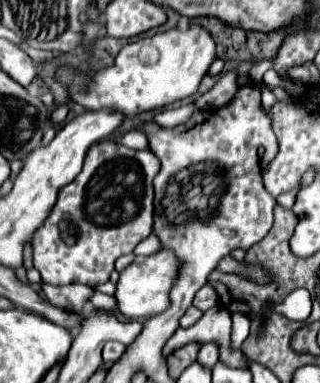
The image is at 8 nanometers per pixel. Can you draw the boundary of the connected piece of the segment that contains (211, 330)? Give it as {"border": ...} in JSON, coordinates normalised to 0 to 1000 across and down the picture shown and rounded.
{"border":[[[663,802],[600,854],[588,854],[588,859],[563,854],[531,880],[531,890],[519,896],[513,927],[531,927],[544,911],[556,911],[556,906],[569,906],[569,901],[581,901],[594,890],[669,896],[669,901],[688,906],[688,927],[713,935],[713,958],[725,958],[731,916],[738,916],[738,927],[750,927],[750,922],[744,922],[744,911],[719,906],[719,869],[725,869],[719,817],[706,817],[706,807],[694,807],[694,802]]]}

